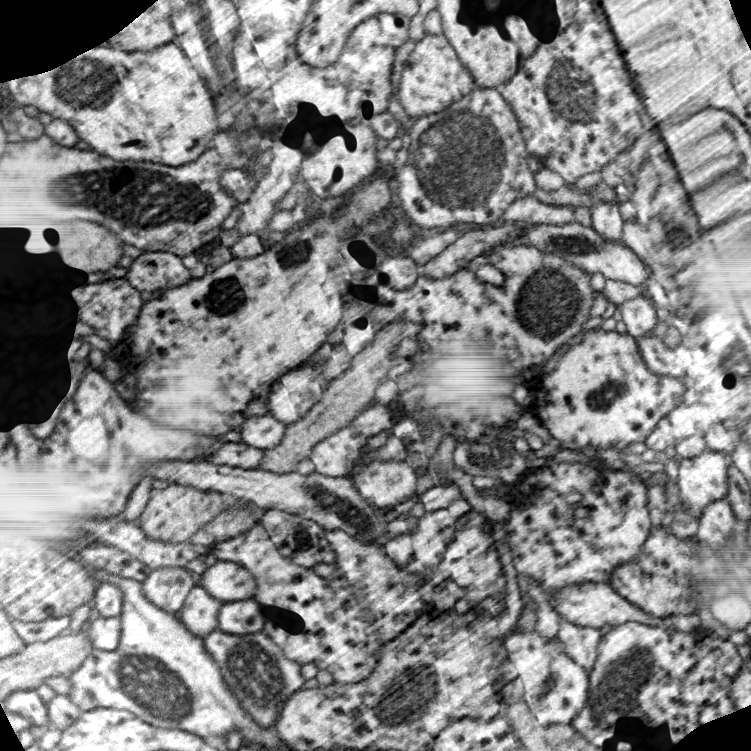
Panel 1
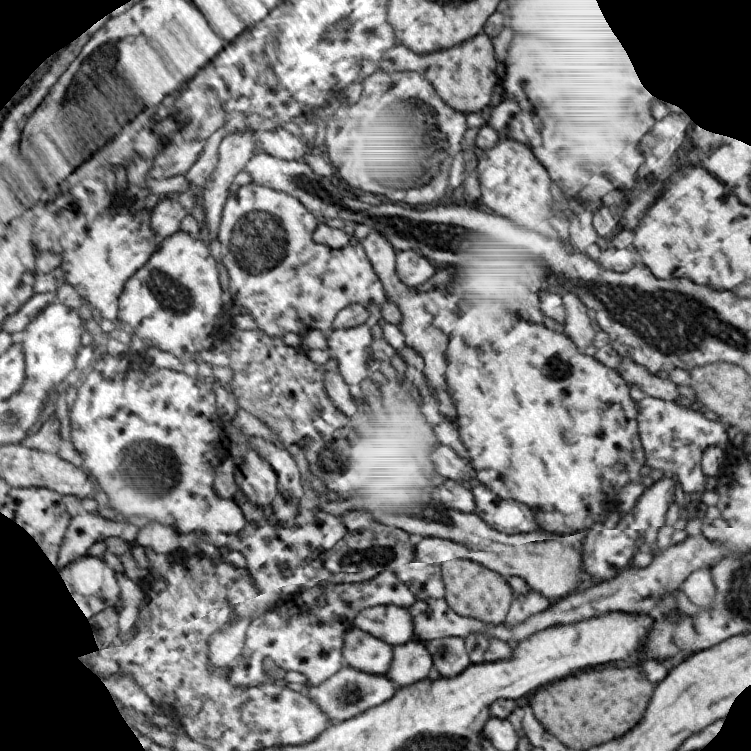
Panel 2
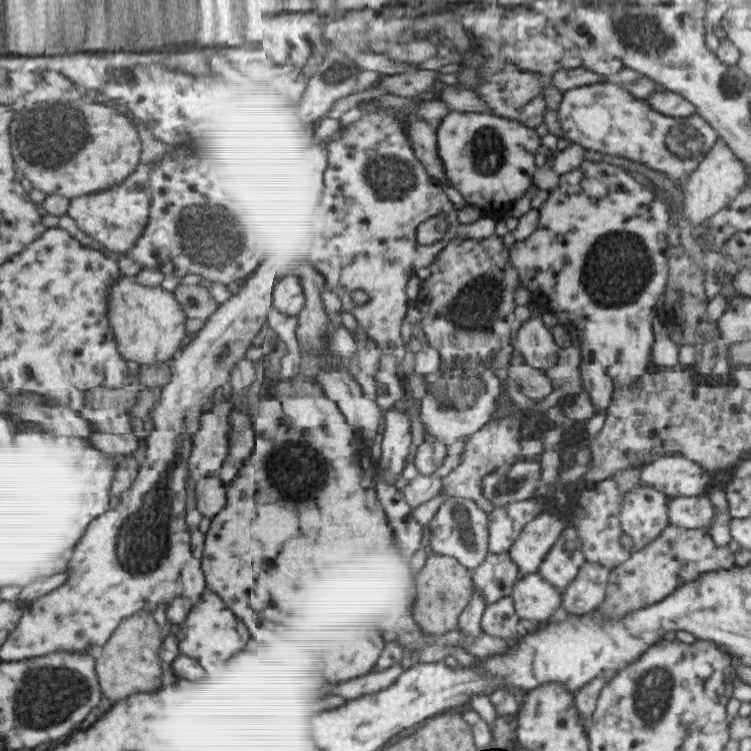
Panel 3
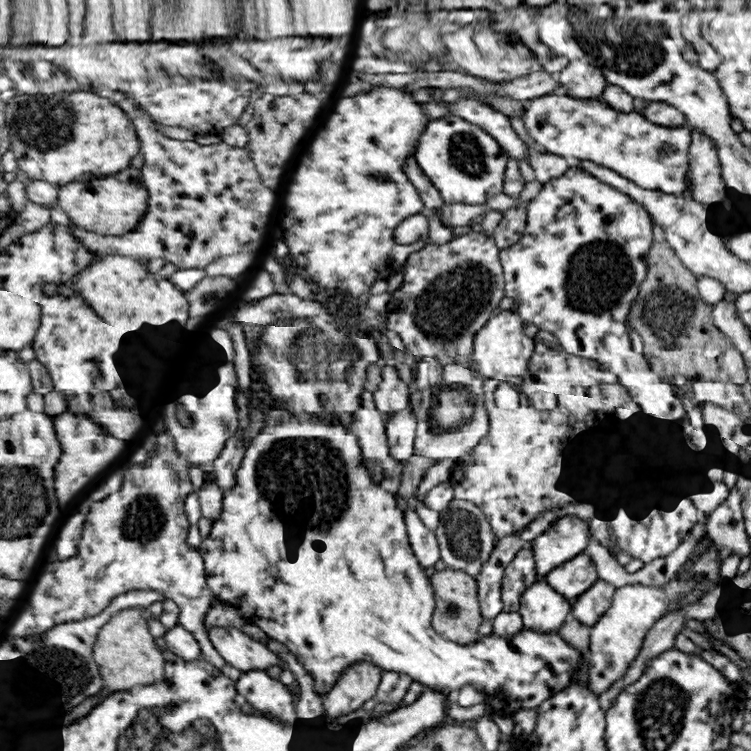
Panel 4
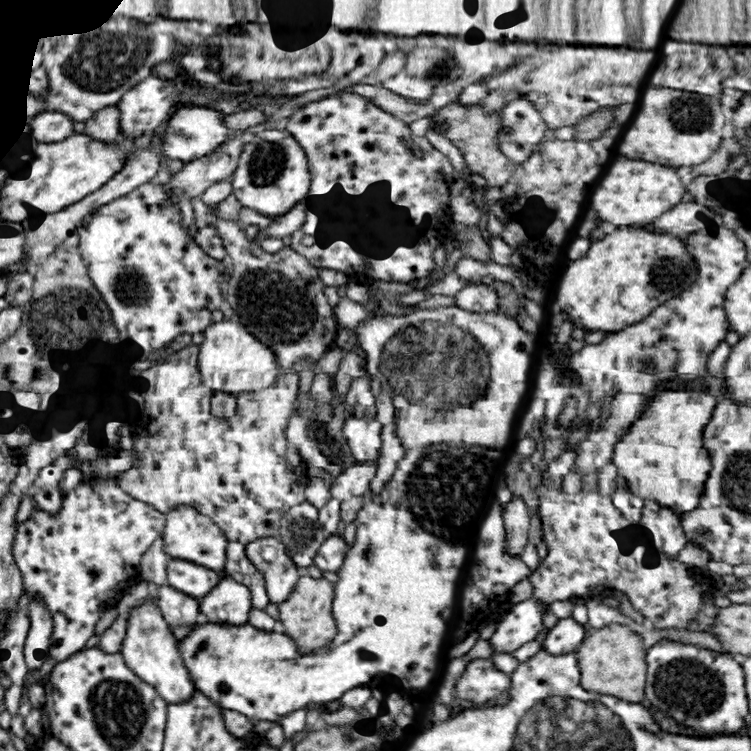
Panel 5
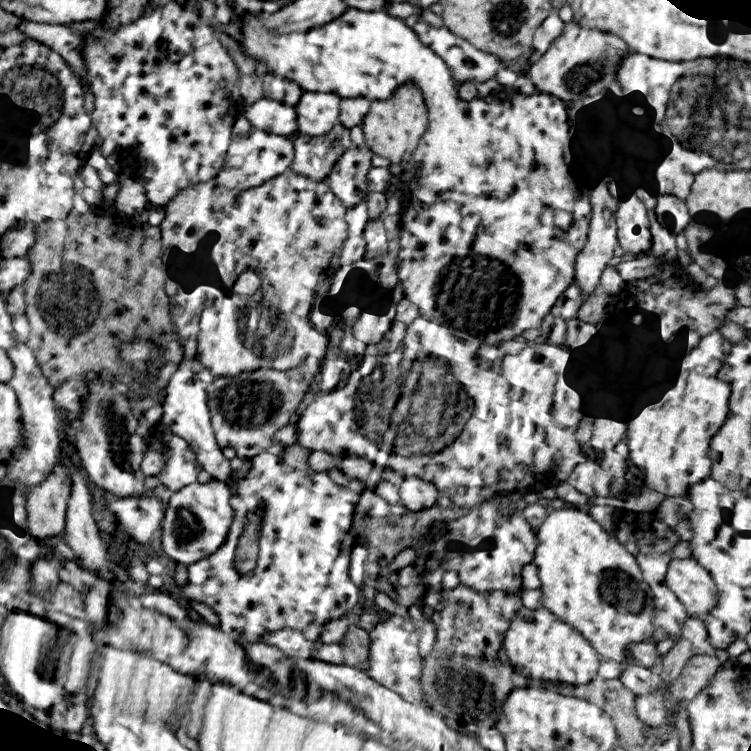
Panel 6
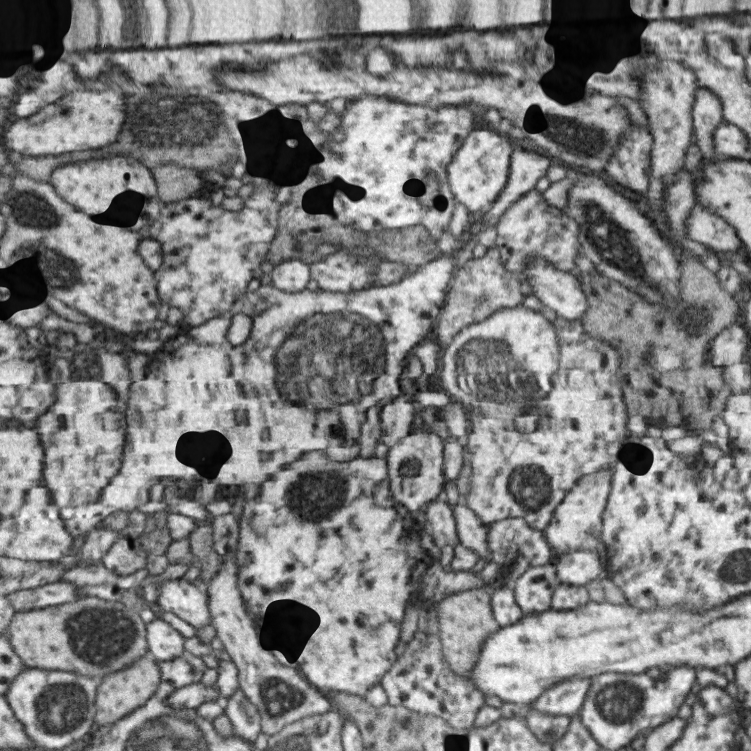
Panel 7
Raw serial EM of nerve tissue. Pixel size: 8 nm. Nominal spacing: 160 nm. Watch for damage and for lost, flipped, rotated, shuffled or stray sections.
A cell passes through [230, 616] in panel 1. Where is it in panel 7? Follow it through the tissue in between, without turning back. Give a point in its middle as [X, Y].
[580, 568]

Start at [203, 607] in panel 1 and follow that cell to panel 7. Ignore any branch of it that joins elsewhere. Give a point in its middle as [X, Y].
[534, 589]

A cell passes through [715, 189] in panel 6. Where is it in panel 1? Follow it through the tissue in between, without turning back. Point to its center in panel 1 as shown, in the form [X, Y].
[72, 247]

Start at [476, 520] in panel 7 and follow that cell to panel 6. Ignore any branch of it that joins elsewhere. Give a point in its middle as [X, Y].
[346, 177]

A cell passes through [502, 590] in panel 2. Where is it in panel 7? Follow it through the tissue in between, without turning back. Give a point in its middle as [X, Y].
[467, 619]

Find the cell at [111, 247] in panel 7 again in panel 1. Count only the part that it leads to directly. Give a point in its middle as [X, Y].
[346, 157]

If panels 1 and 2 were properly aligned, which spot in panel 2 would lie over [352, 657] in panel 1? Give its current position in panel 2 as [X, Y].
[258, 641]

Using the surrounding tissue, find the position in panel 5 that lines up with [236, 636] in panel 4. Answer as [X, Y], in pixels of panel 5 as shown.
[501, 631]

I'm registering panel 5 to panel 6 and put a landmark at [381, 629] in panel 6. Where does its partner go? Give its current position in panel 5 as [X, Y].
[492, 150]

